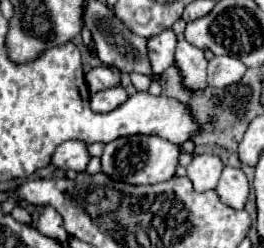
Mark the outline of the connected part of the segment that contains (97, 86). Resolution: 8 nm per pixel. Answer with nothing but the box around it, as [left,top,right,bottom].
[85,67,121,93]

